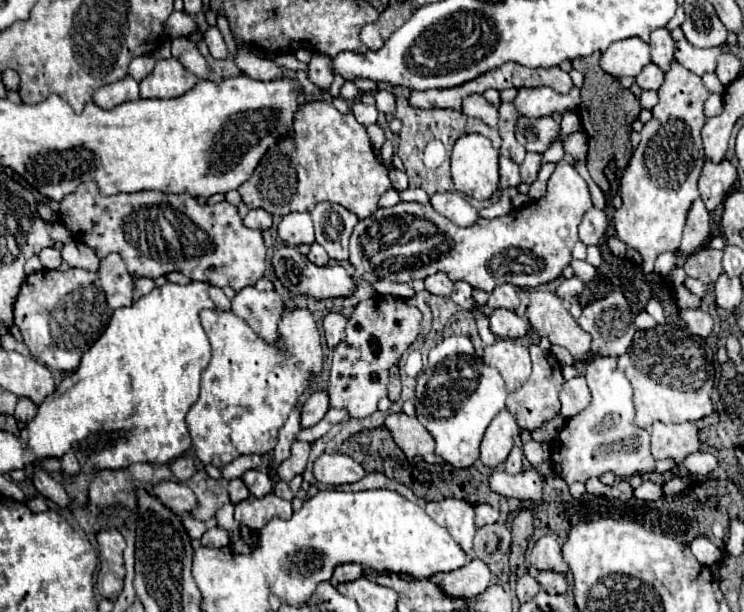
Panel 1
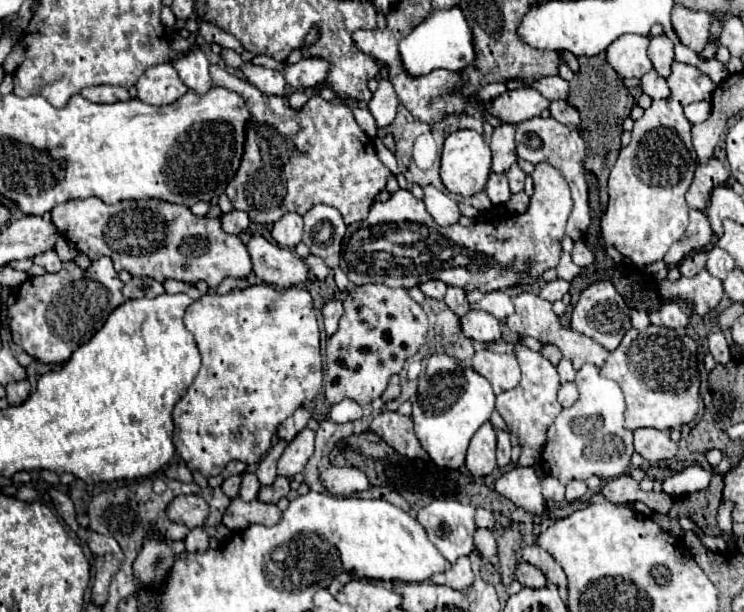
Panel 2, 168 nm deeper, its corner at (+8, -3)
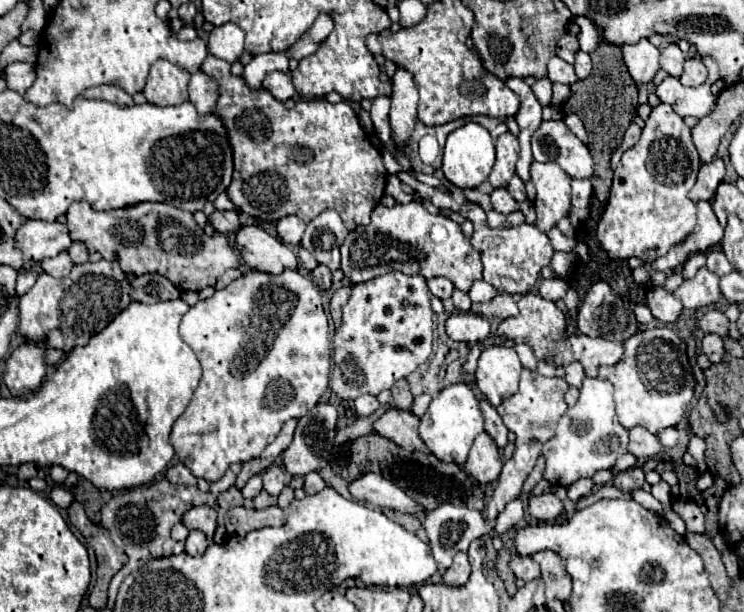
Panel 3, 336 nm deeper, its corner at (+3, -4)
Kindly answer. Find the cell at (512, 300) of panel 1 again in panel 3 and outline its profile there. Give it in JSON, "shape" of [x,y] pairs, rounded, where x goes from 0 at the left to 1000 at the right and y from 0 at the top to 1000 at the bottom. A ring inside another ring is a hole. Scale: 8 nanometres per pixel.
{"shape":[[[668,480],[663,490],[657,490],[652,497],[636,497],[633,510],[652,516],[652,520],[673,520],[673,523],[698,513],[695,493],[690,490],[687,480]]]}

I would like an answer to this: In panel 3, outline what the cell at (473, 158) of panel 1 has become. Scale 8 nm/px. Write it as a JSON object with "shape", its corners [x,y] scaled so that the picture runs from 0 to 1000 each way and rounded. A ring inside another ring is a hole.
{"shape":[[[628,199],[601,222],[601,232],[595,242],[598,291],[614,307],[638,307],[655,294],[665,260],[665,239],[663,239],[660,219],[647,203]]]}

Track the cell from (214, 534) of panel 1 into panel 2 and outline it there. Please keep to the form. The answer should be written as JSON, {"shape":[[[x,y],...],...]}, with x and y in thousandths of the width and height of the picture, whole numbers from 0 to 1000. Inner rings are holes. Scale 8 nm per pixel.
{"shape":[[[261,861],[247,881],[250,900],[277,900],[282,894],[282,874],[274,861]]]}

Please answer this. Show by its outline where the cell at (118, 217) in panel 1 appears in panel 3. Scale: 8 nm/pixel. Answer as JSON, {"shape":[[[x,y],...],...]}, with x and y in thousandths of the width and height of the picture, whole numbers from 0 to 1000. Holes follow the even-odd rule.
{"shape":[[[98,330],[90,343],[90,373],[95,379],[95,392],[114,395],[120,412],[133,412],[141,425],[157,425],[163,431],[163,441],[168,448],[219,448],[227,454],[243,477],[246,474],[259,474],[267,477],[278,467],[289,467],[292,454],[308,441],[321,435],[321,418],[305,395],[300,382],[278,386],[259,359],[257,346],[241,343],[227,333],[206,333],[206,330],[192,330],[160,343],[144,343],[144,346],[128,346],[117,330]]]}

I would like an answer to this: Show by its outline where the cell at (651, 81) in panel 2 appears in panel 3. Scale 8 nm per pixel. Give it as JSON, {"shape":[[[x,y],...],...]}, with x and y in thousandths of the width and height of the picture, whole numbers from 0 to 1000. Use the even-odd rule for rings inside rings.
{"shape":[[[953,92],[945,93],[944,100],[952,113],[950,134],[945,141],[926,144],[926,141],[918,141],[910,127],[899,124],[880,147],[886,163],[902,170],[902,176],[918,193],[921,190],[945,193],[961,173],[964,160],[956,154],[956,141],[968,129],[966,111],[961,98]]]}

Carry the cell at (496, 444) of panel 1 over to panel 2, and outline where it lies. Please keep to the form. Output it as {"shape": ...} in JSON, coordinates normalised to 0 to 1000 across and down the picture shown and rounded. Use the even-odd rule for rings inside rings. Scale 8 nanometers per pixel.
{"shape":[[[653,688],[634,714],[629,740],[626,740],[626,763],[634,776],[653,779],[667,766],[667,711],[659,688]]]}

